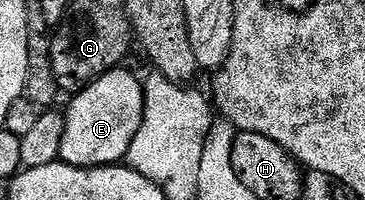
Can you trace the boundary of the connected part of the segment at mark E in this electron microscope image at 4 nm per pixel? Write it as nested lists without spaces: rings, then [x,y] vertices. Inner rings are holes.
[[[126,67],[108,71],[90,86],[77,92],[64,111],[60,159],[72,167],[104,167],[119,164],[143,121],[143,82]]]

